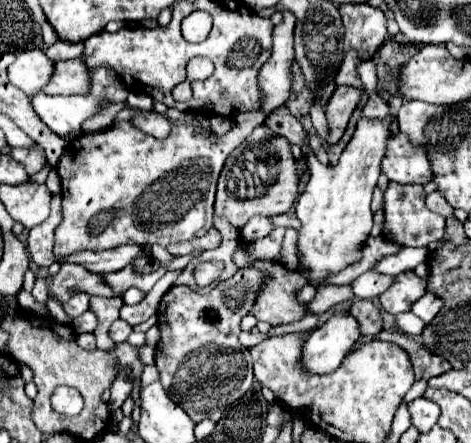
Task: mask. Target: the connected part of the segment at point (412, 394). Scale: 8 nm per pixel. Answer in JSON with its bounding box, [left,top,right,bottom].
[402,379,427,410]

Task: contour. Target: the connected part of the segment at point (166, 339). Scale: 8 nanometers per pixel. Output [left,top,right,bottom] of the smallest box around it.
[156,268,262,422]

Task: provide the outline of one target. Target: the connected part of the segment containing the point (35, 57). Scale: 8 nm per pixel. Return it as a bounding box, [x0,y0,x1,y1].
[8,50,54,96]

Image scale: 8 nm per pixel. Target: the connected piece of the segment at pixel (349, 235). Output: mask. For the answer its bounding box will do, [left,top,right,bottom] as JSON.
[296,116,390,286]

